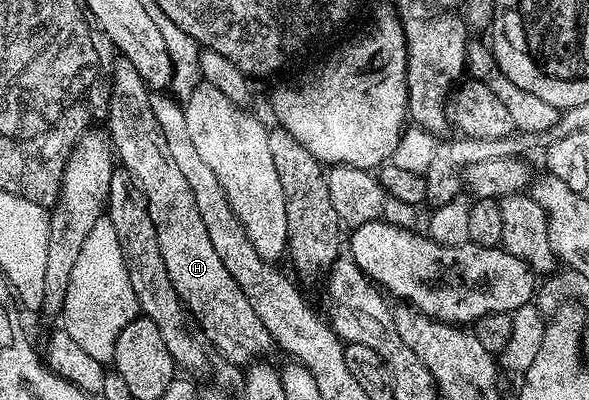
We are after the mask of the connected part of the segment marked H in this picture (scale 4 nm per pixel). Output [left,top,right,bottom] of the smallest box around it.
[108,57,272,364]

